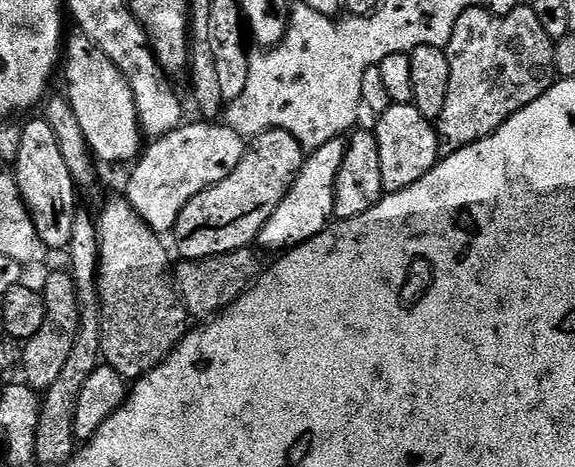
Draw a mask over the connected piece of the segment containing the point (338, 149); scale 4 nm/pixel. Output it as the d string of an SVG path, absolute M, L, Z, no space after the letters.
M345 139L333 140L325 146L313 149L305 157L297 180L290 187L290 193L282 199L280 206L276 206L276 214L272 214L272 218L268 218L264 230L260 230L257 238L259 245L263 244L266 248L289 250L316 238L316 234L320 234L325 228L330 227L336 216L334 192L338 187L338 175L342 170L347 147Z

